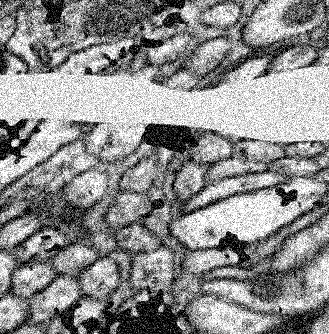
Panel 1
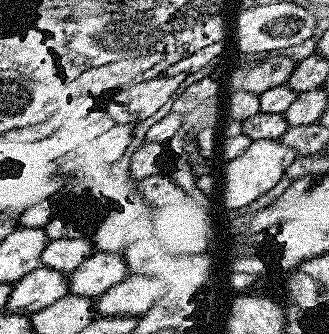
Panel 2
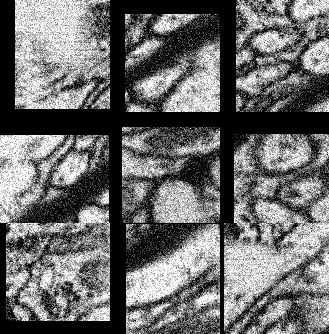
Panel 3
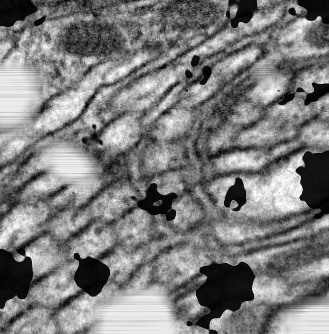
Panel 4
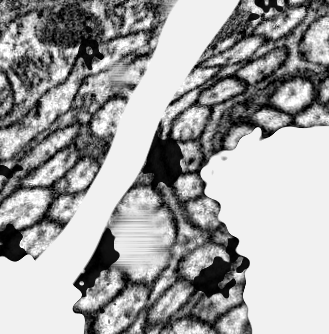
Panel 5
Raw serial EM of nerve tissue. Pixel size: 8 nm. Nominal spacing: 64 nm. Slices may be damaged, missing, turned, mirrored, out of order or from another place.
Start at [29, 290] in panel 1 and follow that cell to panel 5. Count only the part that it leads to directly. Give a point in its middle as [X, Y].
[65, 209]

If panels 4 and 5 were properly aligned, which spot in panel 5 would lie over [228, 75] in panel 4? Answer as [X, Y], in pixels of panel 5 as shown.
[241, 84]

